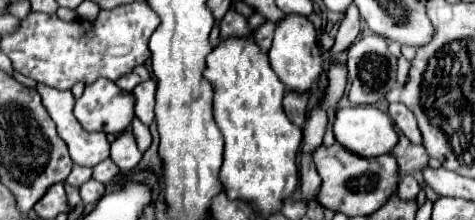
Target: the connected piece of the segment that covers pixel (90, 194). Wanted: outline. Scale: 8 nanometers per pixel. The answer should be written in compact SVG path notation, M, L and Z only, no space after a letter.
M92 178L90 182L86 182L84 186L80 186L80 198L82 198L84 204L94 204L94 202L98 202L104 194L106 194L106 186L100 184L100 182L94 180L94 178Z

